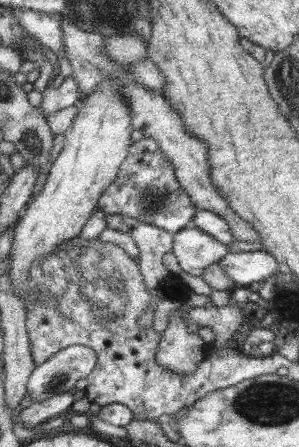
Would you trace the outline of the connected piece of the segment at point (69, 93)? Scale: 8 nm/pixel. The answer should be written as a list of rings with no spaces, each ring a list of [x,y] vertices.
[[[72,76],[58,77],[56,82],[49,82],[41,93],[40,106],[43,114],[52,114],[75,106],[79,99],[79,85]]]

